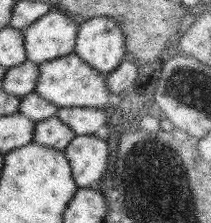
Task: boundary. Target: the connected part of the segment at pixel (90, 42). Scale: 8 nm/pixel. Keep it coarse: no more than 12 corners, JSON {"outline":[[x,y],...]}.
{"outline":[[82,21],[74,53],[104,75],[128,57],[120,26]]}

